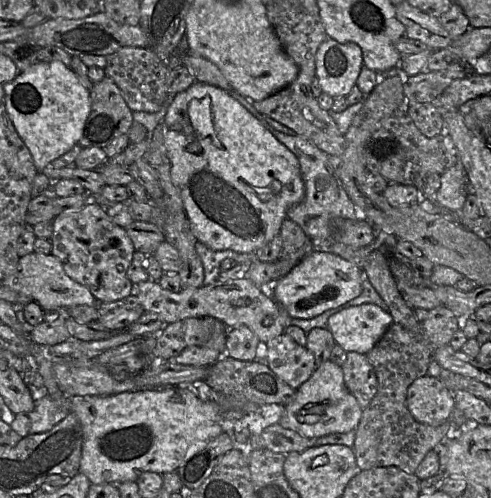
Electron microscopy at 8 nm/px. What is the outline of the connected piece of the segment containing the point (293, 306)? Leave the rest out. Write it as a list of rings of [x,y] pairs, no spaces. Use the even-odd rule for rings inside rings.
[[[312,251],[277,282],[273,298],[292,318],[309,320],[357,298],[361,292],[361,268],[336,254]]]

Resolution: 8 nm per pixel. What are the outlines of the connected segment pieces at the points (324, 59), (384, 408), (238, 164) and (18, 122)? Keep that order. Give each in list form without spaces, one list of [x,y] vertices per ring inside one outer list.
[[[327,37],[316,53],[316,76],[322,91],[334,97],[347,96],[361,72],[362,49],[354,42],[340,43]]]
[[[443,305],[436,307],[430,310],[427,319],[420,323],[420,331],[409,332],[401,325],[393,323],[378,343],[365,354],[374,367],[378,381],[378,391],[370,404],[363,409],[360,422],[356,428],[355,441],[352,448],[356,457],[356,464],[360,470],[395,466],[406,473],[415,474],[425,455],[431,450],[438,449],[445,439],[452,434],[453,426],[451,423],[431,426],[415,420],[406,406],[406,395],[409,386],[417,378],[427,375],[427,370],[435,351],[449,344],[456,331],[461,329],[461,321],[447,307]]]
[[[194,82],[173,97],[162,127],[171,179],[180,191],[191,232],[211,250],[255,253],[279,235],[288,210],[303,201],[305,185],[297,157],[228,91]]]
[[[37,61],[4,85],[4,102],[13,125],[29,149],[38,173],[67,153],[83,135],[90,114],[90,91],[60,61]]]

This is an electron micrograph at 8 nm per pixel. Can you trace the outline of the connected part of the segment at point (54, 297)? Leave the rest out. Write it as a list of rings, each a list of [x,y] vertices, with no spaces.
[[[32,252],[20,257],[16,273],[2,280],[8,288],[20,292],[37,302],[44,312],[77,305],[98,305],[99,302],[84,286],[70,278],[64,271],[62,263],[51,253]]]

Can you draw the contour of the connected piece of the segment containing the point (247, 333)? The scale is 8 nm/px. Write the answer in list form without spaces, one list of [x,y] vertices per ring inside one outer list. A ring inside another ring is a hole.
[[[245,325],[229,328],[226,335],[226,353],[229,356],[241,361],[254,361],[263,344],[258,337]]]

